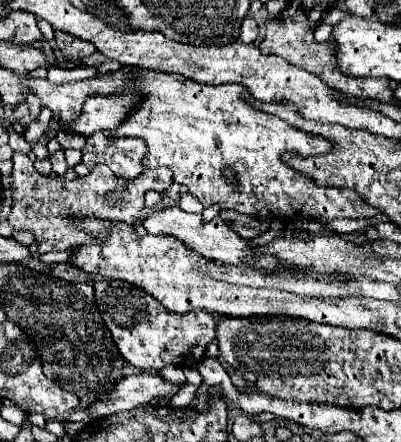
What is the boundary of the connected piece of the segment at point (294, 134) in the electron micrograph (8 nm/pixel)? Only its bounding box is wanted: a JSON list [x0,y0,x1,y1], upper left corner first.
[22,67,380,223]

